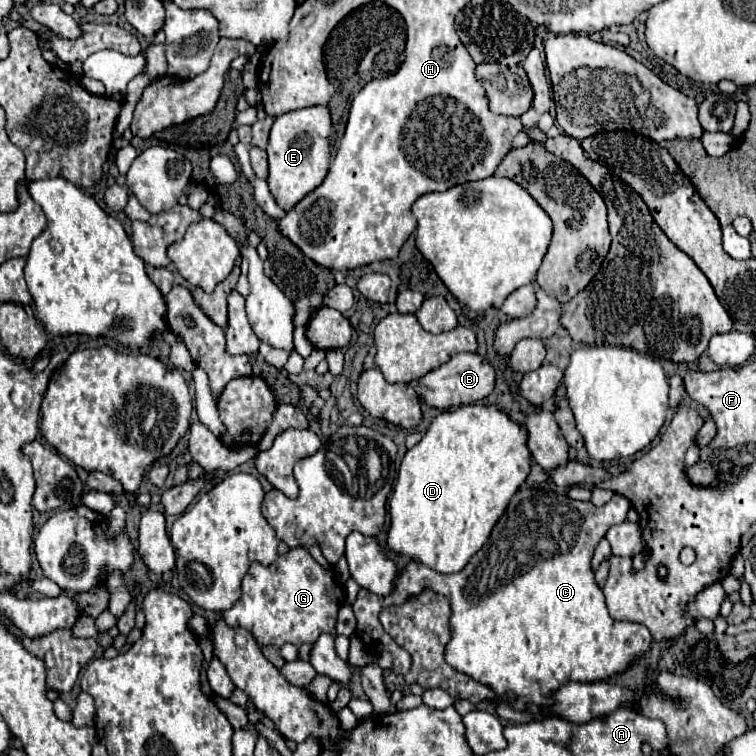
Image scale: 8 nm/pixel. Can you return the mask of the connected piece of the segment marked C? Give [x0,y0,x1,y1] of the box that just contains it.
[352,488,652,712]

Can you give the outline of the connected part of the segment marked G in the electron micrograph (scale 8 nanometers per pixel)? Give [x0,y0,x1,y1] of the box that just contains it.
[224,548,346,646]

